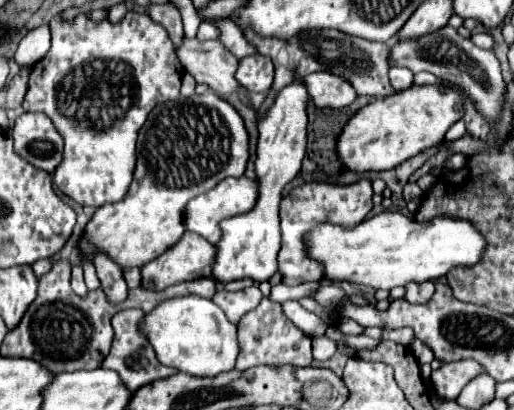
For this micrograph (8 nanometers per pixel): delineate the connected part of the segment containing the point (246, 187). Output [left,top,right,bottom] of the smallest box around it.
[184,176,258,244]

